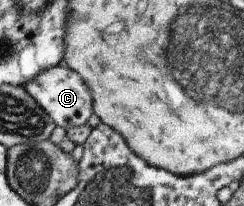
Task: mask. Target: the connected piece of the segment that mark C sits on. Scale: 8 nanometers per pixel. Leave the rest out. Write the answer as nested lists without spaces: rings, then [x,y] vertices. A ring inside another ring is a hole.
[[[65,64],[46,68],[45,71],[41,71],[33,80],[26,82],[23,88],[52,118],[56,126],[61,126],[61,128],[66,130],[83,126],[91,118],[91,114],[94,113],[92,109],[92,96],[85,81],[77,72],[71,70]]]

